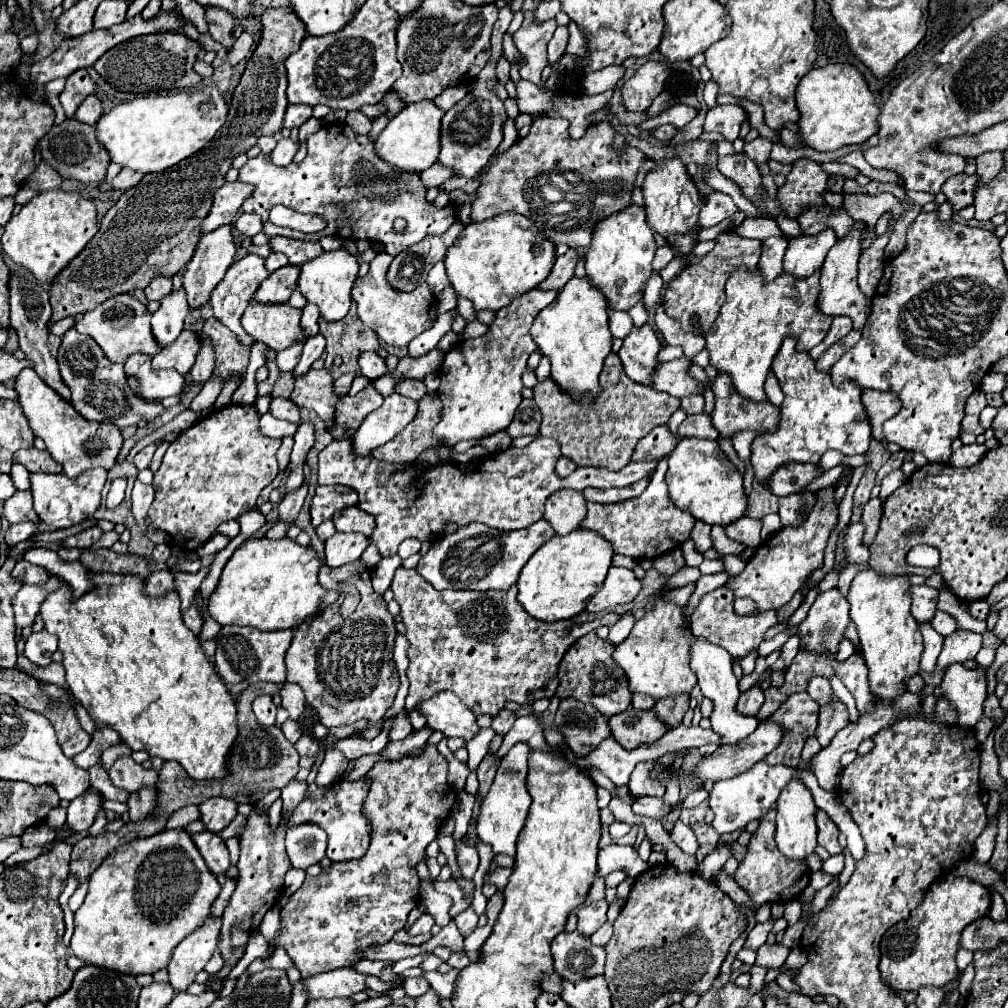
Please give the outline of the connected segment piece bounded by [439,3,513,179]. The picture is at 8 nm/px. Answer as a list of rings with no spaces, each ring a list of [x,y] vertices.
[[[507,3],[507,7],[499,11],[499,19],[493,27],[493,37],[491,37],[493,51],[491,51],[491,59],[487,61],[487,67],[483,67],[483,71],[479,71],[479,75],[475,77],[475,87],[467,93],[467,97],[461,99],[459,103],[455,103],[443,117],[439,163],[453,169],[461,177],[469,177],[469,179],[475,177],[481,171],[481,167],[485,167],[489,157],[495,153],[499,143],[503,141],[503,123],[507,119],[507,113],[505,113],[503,101],[497,97],[497,91],[493,87],[497,81],[495,67],[503,55],[501,41],[503,41],[503,35],[507,31],[511,19],[513,19],[513,13],[511,13],[511,5]]]

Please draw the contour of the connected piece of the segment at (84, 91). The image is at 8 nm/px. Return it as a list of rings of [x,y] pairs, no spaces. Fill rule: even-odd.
[[[75,71],[67,77],[65,89],[59,95],[61,107],[65,109],[67,117],[73,117],[73,113],[77,111],[77,107],[81,105],[81,101],[91,95],[95,91],[95,83],[91,81],[87,71]]]

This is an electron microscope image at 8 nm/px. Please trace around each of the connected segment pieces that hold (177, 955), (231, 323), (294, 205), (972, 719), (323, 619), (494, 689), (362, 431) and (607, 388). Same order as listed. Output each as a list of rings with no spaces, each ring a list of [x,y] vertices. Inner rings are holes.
[[[207,917],[201,929],[185,937],[179,943],[179,947],[175,947],[167,969],[169,969],[169,983],[177,993],[187,991],[187,987],[195,981],[195,975],[211,959],[219,933],[221,933],[221,919]]]
[[[247,255],[247,257],[243,257],[241,261],[233,263],[233,265],[227,269],[223,281],[221,281],[221,283],[215,287],[215,291],[211,293],[211,301],[209,301],[209,303],[211,303],[211,307],[213,307],[213,315],[215,315],[225,327],[229,327],[229,329],[235,333],[237,341],[239,341],[241,345],[245,345],[245,347],[253,347],[253,345],[255,345],[255,339],[251,339],[251,337],[243,331],[239,319],[241,319],[243,311],[247,309],[247,303],[251,301],[251,295],[257,291],[257,287],[261,285],[261,281],[267,279],[267,277],[269,277],[269,271],[265,269],[265,257]]]
[[[333,123],[309,136],[305,145],[307,157],[301,163],[277,167],[267,155],[261,153],[259,157],[249,159],[239,171],[238,179],[255,185],[253,195],[243,203],[243,211],[257,213],[261,217],[265,235],[281,235],[305,241],[319,241],[325,235],[369,239],[383,243],[385,251],[395,257],[427,235],[445,233],[455,223],[455,205],[435,207],[435,203],[427,201],[427,187],[421,183],[419,173],[405,173],[383,161],[375,153],[369,135],[357,135],[349,125]],[[273,205],[285,205],[297,213],[321,215],[325,217],[327,227],[313,235],[277,227],[269,221],[269,211]],[[397,217],[407,221],[407,229],[403,233],[393,231],[393,221]]]
[[[955,663],[947,669],[941,681],[941,693],[959,711],[961,727],[975,727],[983,715],[983,701],[987,697],[987,681],[983,669],[965,669]]]
[[[357,559],[337,569],[323,565],[319,581],[325,589],[339,589],[339,583],[355,585],[361,593],[361,603],[349,617],[341,617],[341,603],[335,603],[295,629],[285,655],[287,681],[303,689],[307,703],[317,709],[325,727],[351,725],[357,719],[367,719],[369,725],[375,725],[393,705],[399,689],[399,673],[393,661],[395,619],[387,611],[383,597],[371,587],[371,569],[363,561]]]
[[[399,567],[399,569],[395,571],[395,579],[393,579],[393,583],[391,583],[391,589],[393,589],[393,593],[395,593],[397,603],[401,605],[401,617],[403,617],[403,623],[407,625],[407,639],[409,639],[409,643],[411,643],[411,647],[409,647],[409,661],[411,661],[411,663],[409,663],[409,669],[407,669],[407,679],[409,679],[407,709],[417,707],[417,703],[421,703],[423,699],[433,697],[433,695],[437,695],[437,693],[441,693],[441,691],[451,691],[451,693],[455,693],[477,717],[479,717],[479,715],[485,715],[485,713],[491,715],[491,717],[495,717],[495,715],[505,707],[507,701],[515,701],[515,703],[521,703],[521,705],[523,705],[523,703],[533,703],[533,701],[543,699],[543,697],[551,699],[551,697],[555,695],[557,687],[559,687],[557,667],[559,667],[559,663],[561,663],[565,651],[567,651],[579,637],[587,635],[589,631],[595,631],[595,629],[601,626],[612,627],[622,617],[620,614],[607,613],[600,614],[593,621],[581,623],[581,625],[579,625],[579,623],[573,623],[571,619],[569,619],[569,621],[555,621],[555,623],[541,623],[541,621],[533,619],[533,617],[517,603],[517,599],[515,599],[517,587],[515,587],[515,585],[513,585],[511,589],[507,589],[507,591],[435,591],[415,569],[403,569],[403,567]]]
[[[399,393],[383,399],[383,405],[369,413],[353,439],[353,451],[357,455],[371,455],[375,447],[391,441],[403,427],[417,415],[417,403]]]
[[[615,353],[605,359],[601,387],[603,393],[597,397],[597,401],[587,399],[583,403],[573,403],[573,399],[565,395],[551,379],[537,383],[533,393],[535,403],[543,413],[539,433],[553,437],[561,445],[561,453],[573,459],[577,465],[619,471],[631,461],[637,441],[645,437],[653,427],[667,423],[667,419],[679,409],[679,399],[631,381]]]

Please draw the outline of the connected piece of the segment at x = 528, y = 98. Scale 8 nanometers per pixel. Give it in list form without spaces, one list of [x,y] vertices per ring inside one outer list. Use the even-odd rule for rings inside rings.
[[[519,81],[517,85],[517,105],[521,113],[531,117],[563,117],[569,125],[569,135],[573,139],[581,139],[589,127],[589,115],[603,109],[613,91],[605,91],[601,95],[563,95],[563,93],[547,93],[535,83]]]

